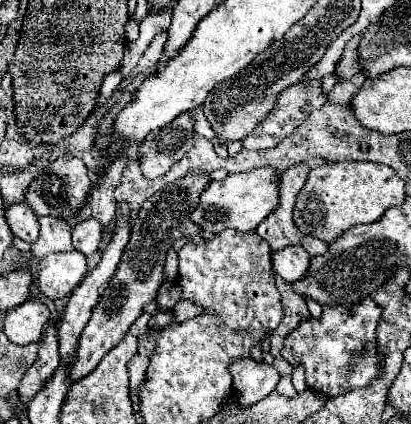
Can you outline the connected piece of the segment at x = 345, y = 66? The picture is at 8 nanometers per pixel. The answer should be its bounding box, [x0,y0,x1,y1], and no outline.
[336,35,360,79]

